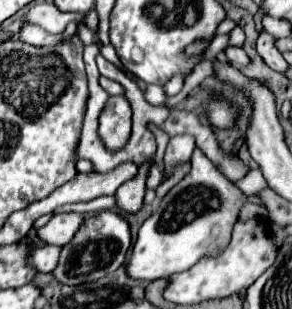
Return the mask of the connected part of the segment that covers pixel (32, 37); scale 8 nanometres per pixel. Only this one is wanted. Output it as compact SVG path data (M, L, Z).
M26 24L20 30L20 38L28 44L34 44L34 46L56 46L56 42L66 42L68 38L72 38L72 24L68 24L64 34L60 34L60 36L52 36L46 30L42 30L40 26Z

